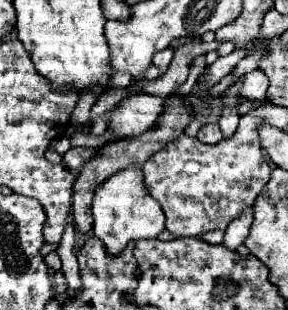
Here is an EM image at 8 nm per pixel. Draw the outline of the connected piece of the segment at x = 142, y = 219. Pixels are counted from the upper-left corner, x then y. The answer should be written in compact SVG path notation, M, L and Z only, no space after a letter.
M130 167L126 171L112 175L112 179L108 179L96 189L92 213L94 213L94 235L104 243L104 247L108 249L108 255L112 257L120 255L130 241L156 239L166 229L164 211L148 195L144 187L144 175L136 167Z

